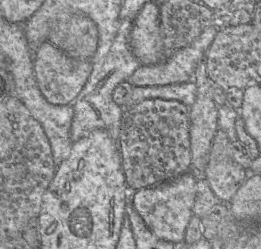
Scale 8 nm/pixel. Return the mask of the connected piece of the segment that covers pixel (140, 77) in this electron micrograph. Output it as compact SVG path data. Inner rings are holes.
M211 24L190 45L171 51L160 63L140 65L129 78L134 87L166 86L194 80L198 64L217 35L218 28Z

